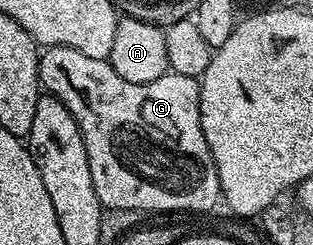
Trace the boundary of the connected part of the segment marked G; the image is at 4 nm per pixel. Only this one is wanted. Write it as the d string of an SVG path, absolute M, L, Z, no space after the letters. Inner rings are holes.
M45 47L39 55L37 73L40 86L48 94L55 96L59 101L63 101L63 105L67 105L71 117L75 117L75 121L79 125L87 149L87 165L91 165L91 181L95 181L95 193L99 197L102 208L135 209L146 213L154 211L178 213L177 211L209 211L216 203L219 203L222 198L219 173L215 169L215 157L211 157L211 149L207 145L207 137L203 133L203 125L201 124L201 85L197 79L166 73L163 77L146 83L123 81L123 77L119 77L119 73L115 73L115 69L109 64L108 58L87 57L86 54L79 52L77 49L69 47Z

